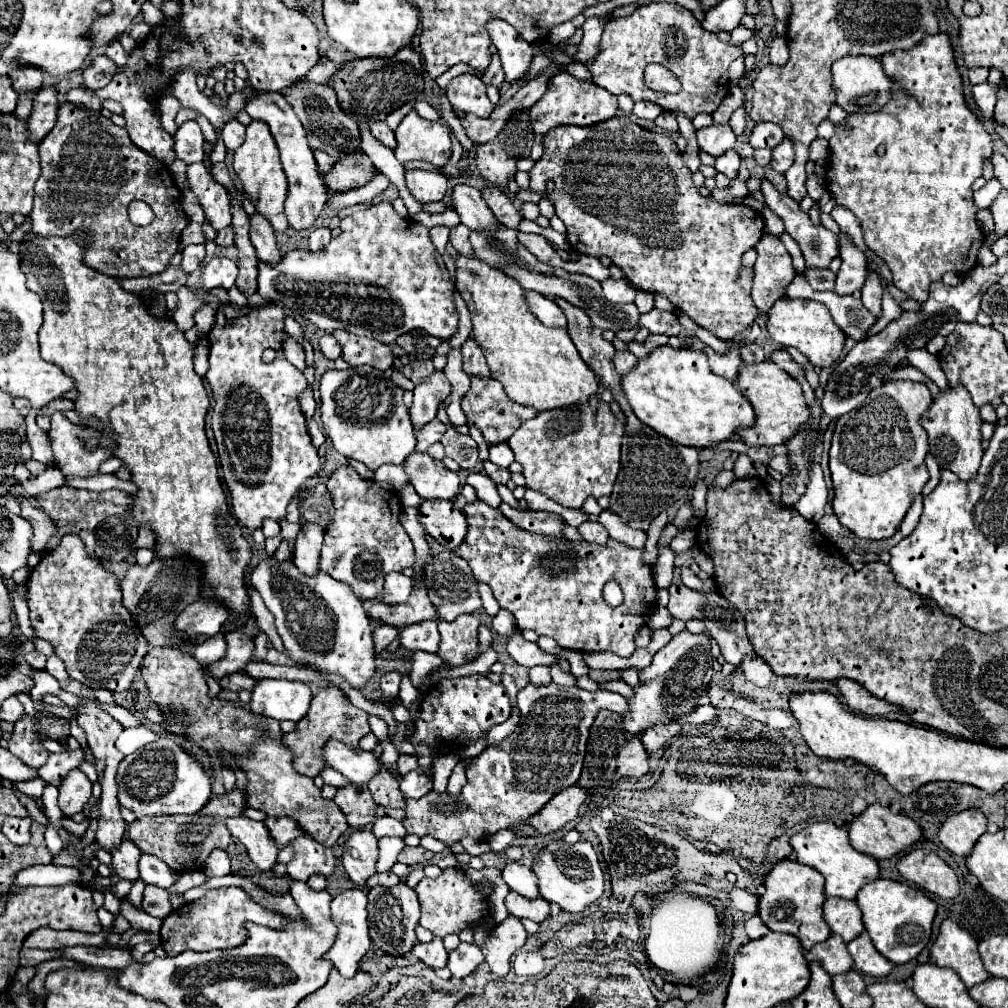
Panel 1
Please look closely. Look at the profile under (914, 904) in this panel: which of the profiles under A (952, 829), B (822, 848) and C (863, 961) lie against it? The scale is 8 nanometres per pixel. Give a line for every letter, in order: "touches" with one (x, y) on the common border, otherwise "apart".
A: apart
B: touches (863, 885)
C: touches (877, 949)

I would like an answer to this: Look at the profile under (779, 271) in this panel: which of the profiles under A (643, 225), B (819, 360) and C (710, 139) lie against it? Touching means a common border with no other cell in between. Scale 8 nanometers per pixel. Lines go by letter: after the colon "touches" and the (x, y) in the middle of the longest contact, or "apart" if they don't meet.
A: touches (751, 289)
B: touches (775, 302)
C: apart

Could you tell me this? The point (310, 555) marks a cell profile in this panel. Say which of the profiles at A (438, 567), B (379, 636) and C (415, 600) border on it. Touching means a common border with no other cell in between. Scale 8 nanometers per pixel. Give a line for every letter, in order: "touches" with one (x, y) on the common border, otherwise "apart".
A: apart
B: apart
C: apart

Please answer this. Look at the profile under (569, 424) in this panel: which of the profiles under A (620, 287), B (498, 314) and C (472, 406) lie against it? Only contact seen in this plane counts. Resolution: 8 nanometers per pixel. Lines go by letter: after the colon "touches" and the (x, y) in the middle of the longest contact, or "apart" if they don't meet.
A: apart
B: touches (571, 405)
C: touches (521, 424)

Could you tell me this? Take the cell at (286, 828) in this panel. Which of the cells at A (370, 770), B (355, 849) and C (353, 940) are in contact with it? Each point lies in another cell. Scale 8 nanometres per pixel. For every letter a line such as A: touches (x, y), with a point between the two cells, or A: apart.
A: apart
B: apart
C: apart

